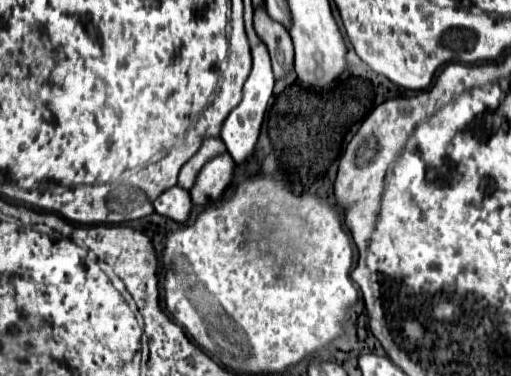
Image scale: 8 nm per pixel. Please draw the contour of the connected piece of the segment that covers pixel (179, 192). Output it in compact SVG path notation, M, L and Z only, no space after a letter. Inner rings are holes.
M172 186L154 200L154 210L176 222L184 222L190 214L190 208L192 208L190 194L182 186Z

